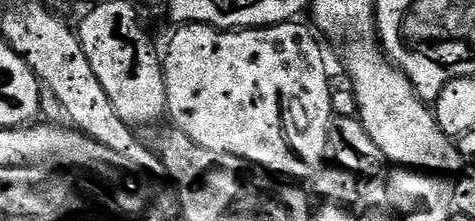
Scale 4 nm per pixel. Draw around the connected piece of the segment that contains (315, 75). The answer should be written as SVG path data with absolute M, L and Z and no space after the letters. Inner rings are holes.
M302 22L245 30L223 30L208 24L181 25L170 40L170 49L164 52L162 65L166 75L166 111L169 119L174 119L173 127L204 146L204 150L232 154L247 165L259 164L259 169L271 173L308 175L318 156L314 147L329 145L332 140L334 92L318 45L319 37L298 23Z

